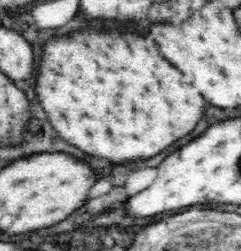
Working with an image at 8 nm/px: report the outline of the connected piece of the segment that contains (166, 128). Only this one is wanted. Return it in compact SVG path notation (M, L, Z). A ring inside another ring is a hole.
M89 29L81 33L75 31L69 37L51 39L43 51L35 91L55 131L67 143L79 147L87 155L113 163L125 163L123 159L147 159L165 151L171 143L195 129L195 125L203 119L205 107L205 99L183 81L179 69L163 59L159 47L153 41L135 33L119 31L105 33Z

